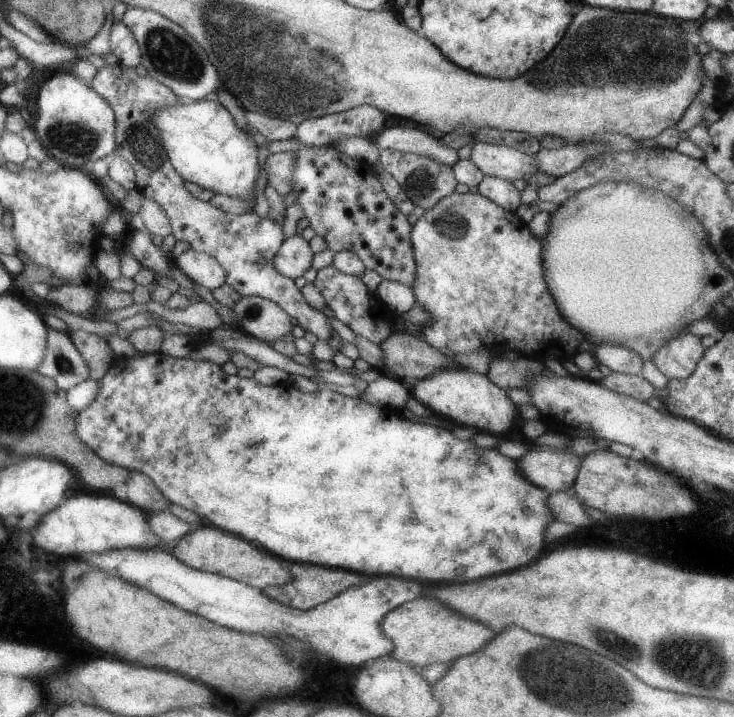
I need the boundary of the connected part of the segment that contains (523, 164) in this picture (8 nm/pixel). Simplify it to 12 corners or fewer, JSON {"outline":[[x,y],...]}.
{"outline":[[474,143],[470,162],[515,184],[535,173],[535,156]]}

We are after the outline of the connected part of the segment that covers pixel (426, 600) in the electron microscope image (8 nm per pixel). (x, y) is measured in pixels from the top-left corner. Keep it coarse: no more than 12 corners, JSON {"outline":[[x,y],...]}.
{"outline":[[428,596],[387,612],[390,657],[450,664],[495,636]]}

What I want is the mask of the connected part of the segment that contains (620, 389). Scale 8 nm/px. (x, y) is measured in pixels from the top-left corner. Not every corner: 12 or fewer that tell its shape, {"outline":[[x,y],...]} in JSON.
{"outline":[[611,372],[598,381],[611,392],[639,401],[654,396],[641,375]]}

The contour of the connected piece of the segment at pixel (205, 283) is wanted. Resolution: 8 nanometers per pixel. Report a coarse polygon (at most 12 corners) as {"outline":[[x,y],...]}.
{"outline":[[187,248],[171,258],[197,288],[225,283],[215,258]]}

